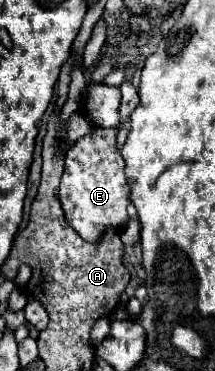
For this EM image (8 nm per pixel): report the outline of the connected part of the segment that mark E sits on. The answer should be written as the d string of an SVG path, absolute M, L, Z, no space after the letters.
M96 127L66 153L66 169L60 183L60 203L66 221L80 237L96 243L106 227L120 229L128 221L130 187L124 175L124 159L116 151L116 131Z

